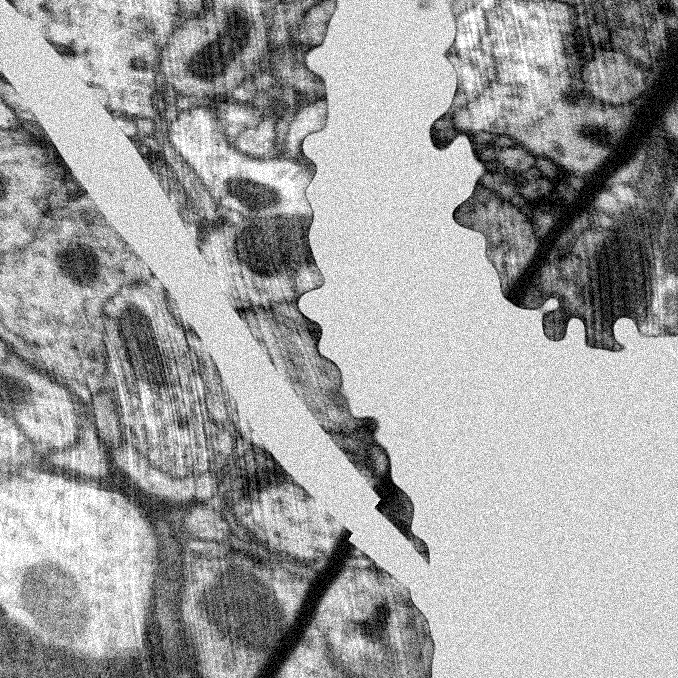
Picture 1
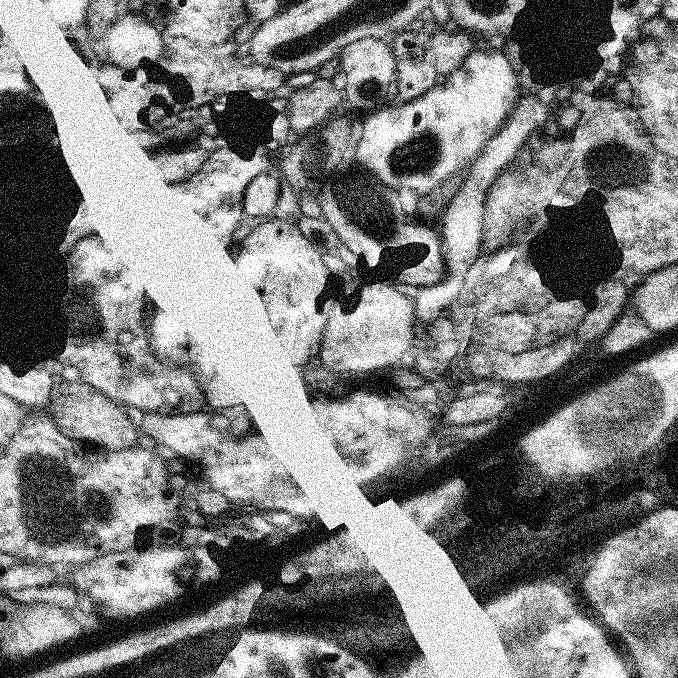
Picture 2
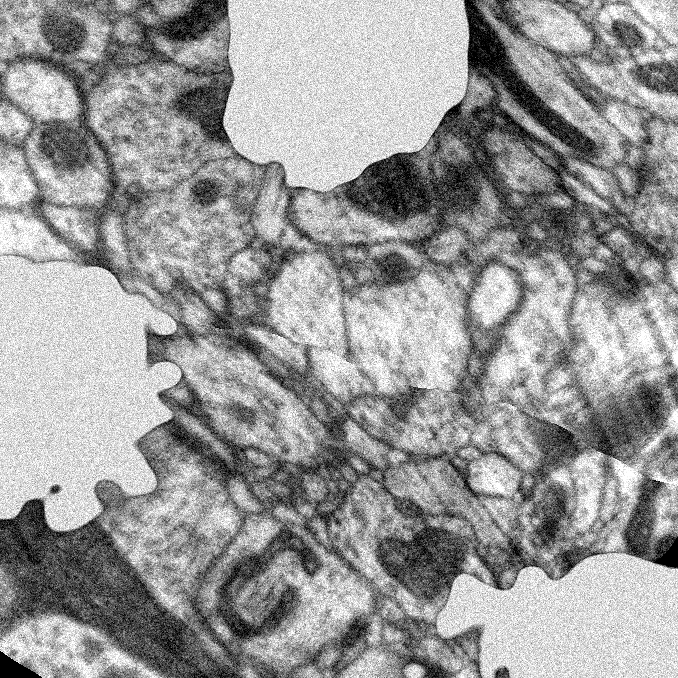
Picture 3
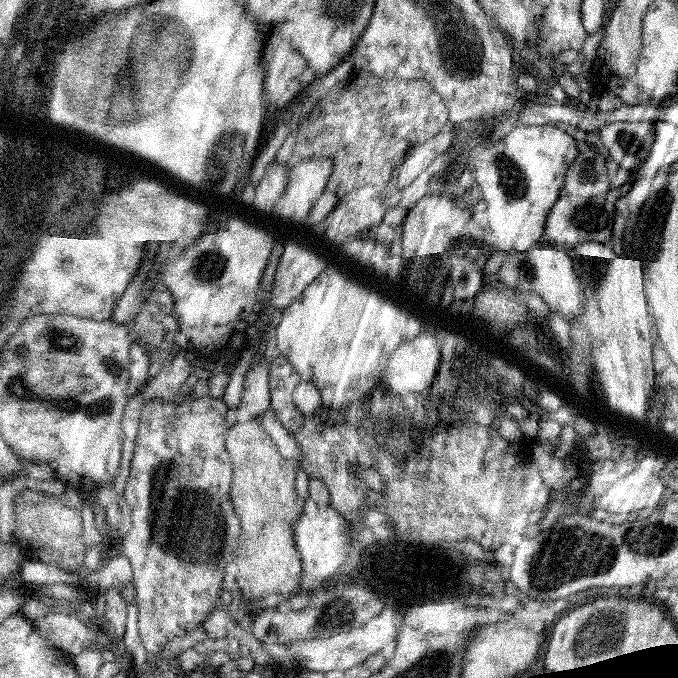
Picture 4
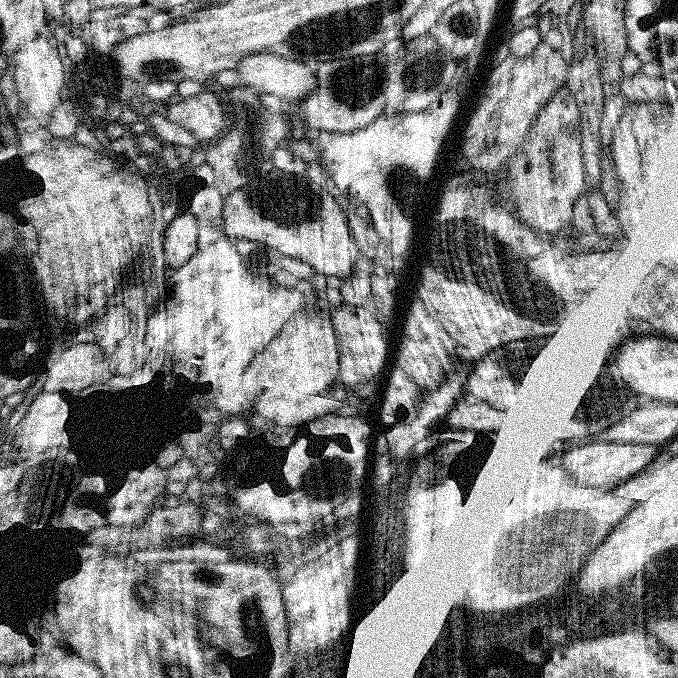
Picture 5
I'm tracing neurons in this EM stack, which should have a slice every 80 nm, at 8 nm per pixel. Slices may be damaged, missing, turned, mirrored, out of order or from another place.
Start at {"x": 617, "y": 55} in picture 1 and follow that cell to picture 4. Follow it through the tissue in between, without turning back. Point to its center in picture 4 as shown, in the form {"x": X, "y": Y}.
{"x": 639, "y": 490}

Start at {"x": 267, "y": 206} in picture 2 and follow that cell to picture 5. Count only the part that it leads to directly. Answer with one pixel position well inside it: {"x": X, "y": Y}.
{"x": 180, "y": 242}

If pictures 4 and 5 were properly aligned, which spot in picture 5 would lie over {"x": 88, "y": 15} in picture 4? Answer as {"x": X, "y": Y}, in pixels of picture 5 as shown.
{"x": 591, "y": 573}

